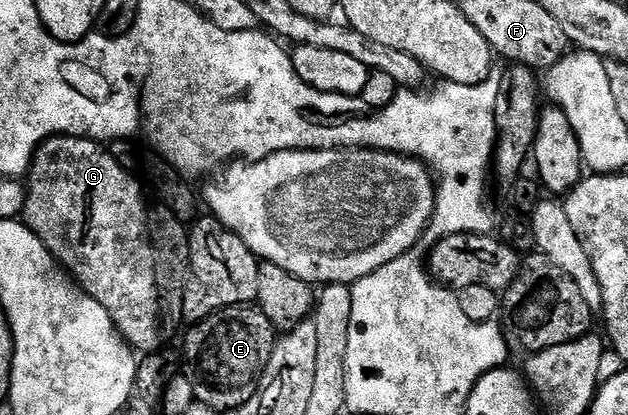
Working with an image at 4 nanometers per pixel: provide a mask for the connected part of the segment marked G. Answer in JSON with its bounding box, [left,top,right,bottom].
[20,136,190,354]

